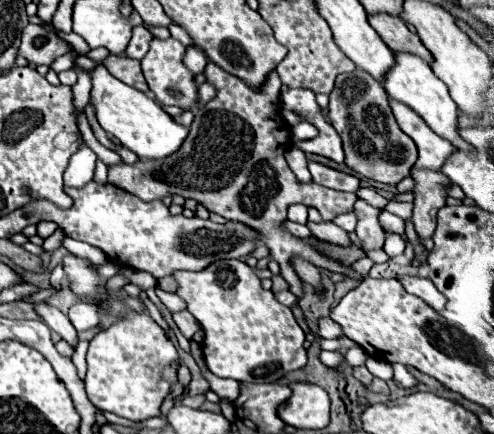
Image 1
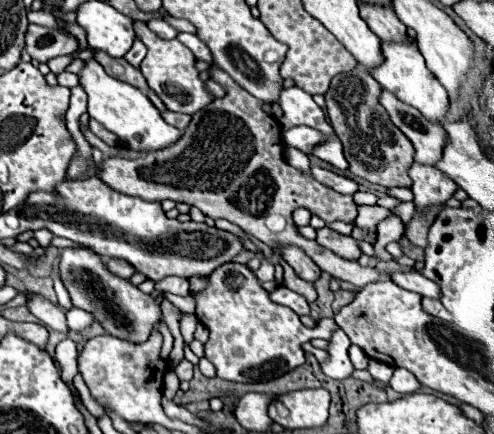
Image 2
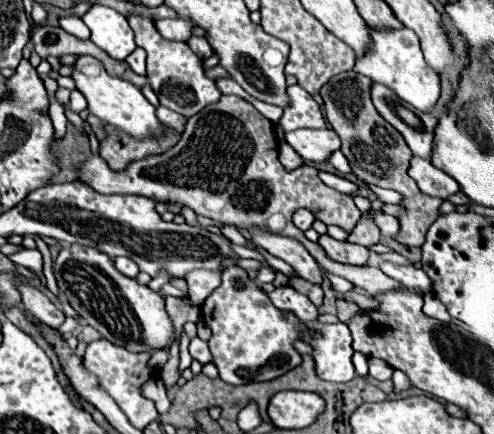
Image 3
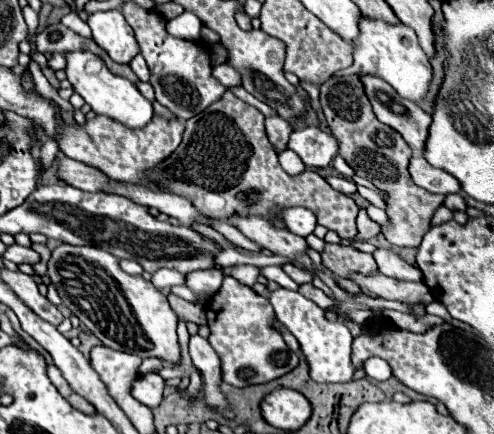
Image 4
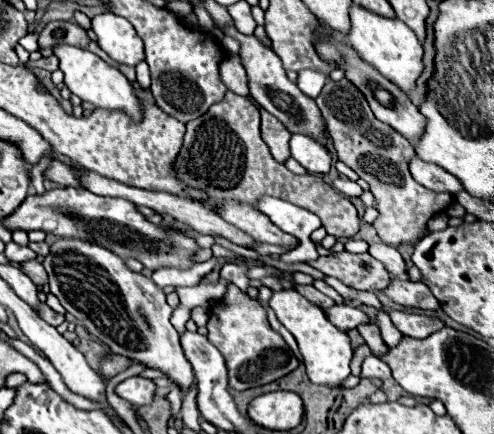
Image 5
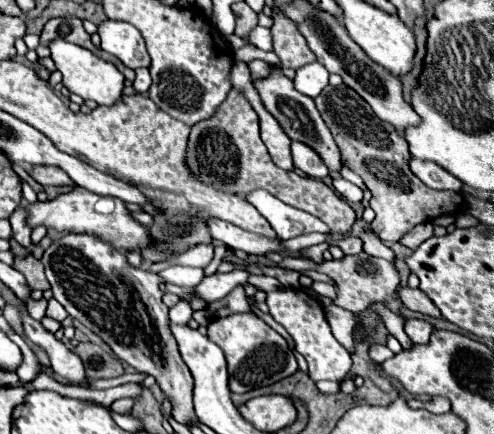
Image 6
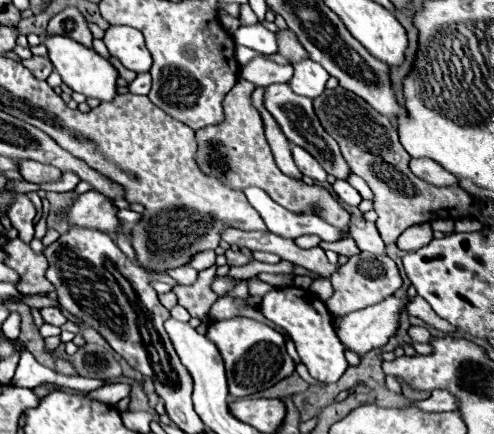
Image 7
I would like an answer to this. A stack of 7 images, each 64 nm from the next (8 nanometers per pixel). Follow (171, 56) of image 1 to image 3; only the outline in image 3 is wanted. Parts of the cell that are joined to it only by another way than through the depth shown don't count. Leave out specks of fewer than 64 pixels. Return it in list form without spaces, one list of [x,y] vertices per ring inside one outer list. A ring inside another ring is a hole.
[[[130,14],[128,16],[130,28],[136,34],[136,44],[140,48],[146,50],[146,66],[148,66],[148,82],[152,86],[152,90],[156,92],[158,100],[162,106],[182,114],[184,118],[190,118],[194,114],[198,114],[204,106],[216,102],[222,92],[216,88],[216,82],[210,80],[204,74],[204,66],[202,66],[202,58],[198,58],[192,48],[186,42],[174,42],[174,40],[166,40],[154,26],[152,18],[144,18],[138,14]]]

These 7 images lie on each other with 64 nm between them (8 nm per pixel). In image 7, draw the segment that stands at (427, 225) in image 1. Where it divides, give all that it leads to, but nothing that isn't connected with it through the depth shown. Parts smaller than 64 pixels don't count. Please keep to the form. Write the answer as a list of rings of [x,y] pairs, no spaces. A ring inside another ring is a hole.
[[[430,158],[410,160],[410,168],[418,178],[422,178],[428,184],[434,184],[434,186],[452,186],[452,184],[458,182],[454,174],[450,174],[448,170],[444,170],[438,162],[434,162]]]

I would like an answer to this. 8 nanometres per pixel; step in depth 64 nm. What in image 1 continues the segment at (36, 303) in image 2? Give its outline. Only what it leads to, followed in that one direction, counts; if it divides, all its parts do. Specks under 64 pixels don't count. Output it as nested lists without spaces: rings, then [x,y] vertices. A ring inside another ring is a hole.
[[[46,302],[36,304],[34,310],[36,310],[36,314],[38,314],[54,332],[58,332],[68,344],[76,346],[76,330],[74,330],[74,326],[70,324],[68,316],[64,316],[58,308],[54,308],[54,306],[46,304]]]

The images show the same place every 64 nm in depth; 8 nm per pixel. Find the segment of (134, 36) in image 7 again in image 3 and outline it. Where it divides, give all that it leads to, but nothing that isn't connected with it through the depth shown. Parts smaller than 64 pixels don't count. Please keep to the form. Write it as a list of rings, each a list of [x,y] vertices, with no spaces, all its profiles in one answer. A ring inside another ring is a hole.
[[[94,4],[82,16],[82,20],[92,32],[90,40],[104,52],[108,52],[108,56],[112,56],[114,60],[126,60],[126,56],[136,50],[134,32],[128,20],[114,8]]]

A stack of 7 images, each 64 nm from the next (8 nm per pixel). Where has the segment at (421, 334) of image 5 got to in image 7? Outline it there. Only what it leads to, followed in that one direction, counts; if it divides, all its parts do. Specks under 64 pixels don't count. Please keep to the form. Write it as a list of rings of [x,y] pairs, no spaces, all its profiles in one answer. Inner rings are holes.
[[[410,326],[408,334],[410,334],[410,338],[412,338],[414,342],[422,342],[422,344],[428,344],[428,342],[430,342],[430,332],[428,332],[428,328],[424,328],[424,326]]]

